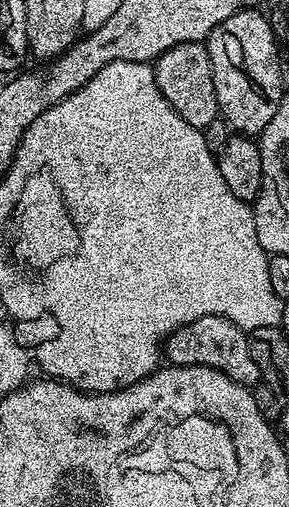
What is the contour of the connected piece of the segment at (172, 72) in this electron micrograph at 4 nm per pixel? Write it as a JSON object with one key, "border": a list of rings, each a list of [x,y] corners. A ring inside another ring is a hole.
{"border":[[[202,42],[177,44],[177,48],[169,48],[153,63],[157,88],[169,100],[169,104],[193,128],[206,131],[220,117],[217,104],[217,92],[213,88],[213,72],[206,45]]]}

